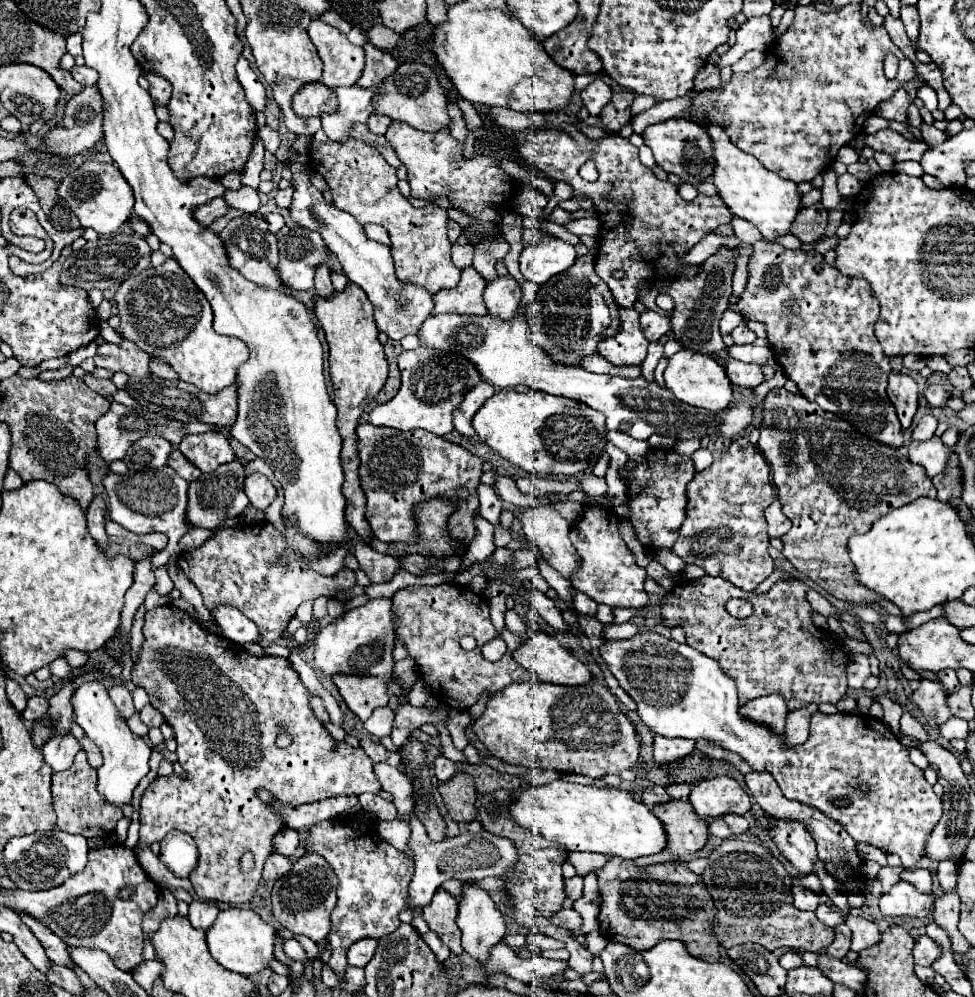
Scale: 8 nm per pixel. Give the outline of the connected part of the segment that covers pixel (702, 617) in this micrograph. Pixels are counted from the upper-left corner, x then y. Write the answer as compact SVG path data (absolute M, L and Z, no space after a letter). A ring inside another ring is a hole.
M704 576L700 580L678 580L674 588L660 600L660 612L662 612L662 620L666 628L682 626L686 632L688 646L692 646L694 650L702 652L708 658L718 660L722 672L736 682L740 706L760 696L780 694L786 700L788 710L792 712L812 702L814 704L822 704L822 702L836 704L846 692L848 654L842 650L842 644L836 640L834 634L820 632L814 626L812 608L806 600L806 590L808 586L800 580L792 580L792 582L780 580L766 594L756 596L756 594L748 594L748 592L742 592L730 586L730 582L722 578ZM730 598L748 600L754 606L752 616L748 616L746 620L732 618L724 608Z

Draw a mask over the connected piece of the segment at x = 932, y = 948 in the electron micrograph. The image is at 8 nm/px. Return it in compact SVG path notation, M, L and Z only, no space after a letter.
M920 936L914 944L914 962L920 966L930 966L942 956L942 948L930 936Z

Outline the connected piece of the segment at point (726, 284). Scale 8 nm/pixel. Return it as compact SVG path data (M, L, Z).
M722 248L718 254L708 258L702 264L702 272L694 280L672 280L670 284L658 286L660 292L670 294L676 300L676 308L672 310L672 332L674 338L688 350L702 354L718 354L724 350L724 342L720 336L720 318L728 308L728 298L732 294L732 274L736 268L736 250Z

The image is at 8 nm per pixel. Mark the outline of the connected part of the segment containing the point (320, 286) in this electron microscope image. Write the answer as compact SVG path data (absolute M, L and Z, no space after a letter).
M322 264L322 266L316 268L314 286L316 286L318 296L322 296L322 298L330 298L334 294L334 286L330 282L330 268L326 264Z

